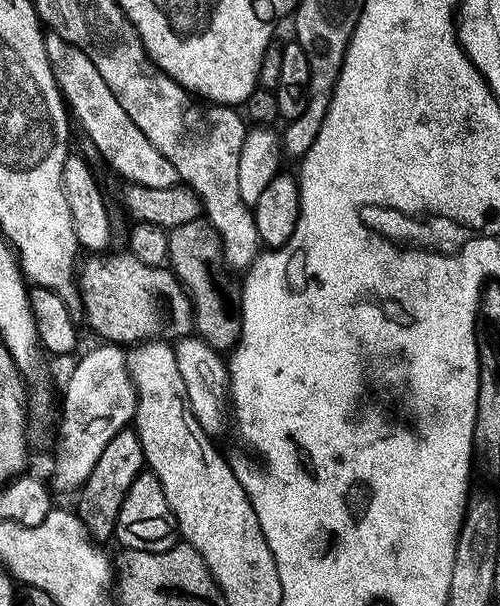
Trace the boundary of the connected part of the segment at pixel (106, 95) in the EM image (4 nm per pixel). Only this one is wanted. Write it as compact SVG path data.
M53 33L46 35L46 52L54 79L58 83L58 89L62 92L62 98L73 116L82 126L84 134L90 138L90 143L102 154L102 159L118 175L123 175L126 183L138 183L141 187L152 189L164 189L175 186L179 182L176 169L163 157L160 149L136 129L132 117L124 113L120 101L112 97L112 89L104 85L104 77L96 70L96 65L88 61L88 57L76 45L64 41L64 37Z

